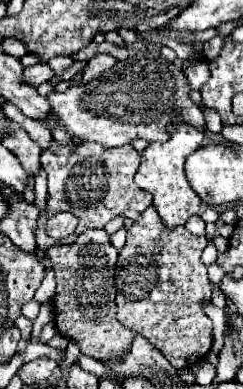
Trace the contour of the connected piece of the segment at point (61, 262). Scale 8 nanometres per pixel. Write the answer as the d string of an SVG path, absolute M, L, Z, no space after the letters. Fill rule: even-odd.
M86 230L70 246L54 246L46 256L52 260L56 272L56 294L54 294L54 324L66 338L80 342L82 354L94 358L118 358L130 346L130 338L136 334L122 326L116 316L116 288L114 268L118 250L110 244L104 230Z

